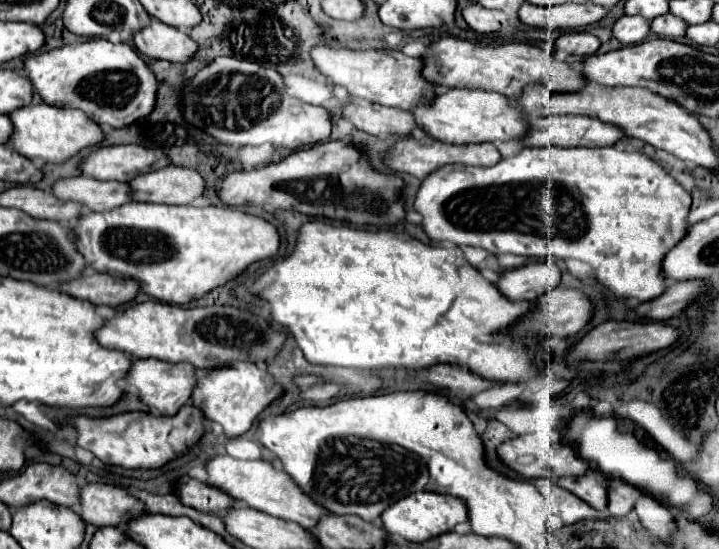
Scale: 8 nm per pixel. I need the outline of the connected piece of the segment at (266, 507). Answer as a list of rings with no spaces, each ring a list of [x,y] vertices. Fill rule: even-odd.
[[[217,453],[207,461],[205,471],[209,477],[207,483],[225,491],[235,501],[241,501],[251,509],[259,509],[259,511],[275,515],[279,519],[299,523],[305,529],[313,527],[315,519],[319,519],[319,515],[327,513],[323,507],[319,507],[317,503],[307,499],[307,495],[303,495],[303,491],[299,491],[299,487],[291,481],[289,475],[285,475],[285,471],[281,471],[277,465],[273,465],[269,461],[241,461],[227,453]]]

